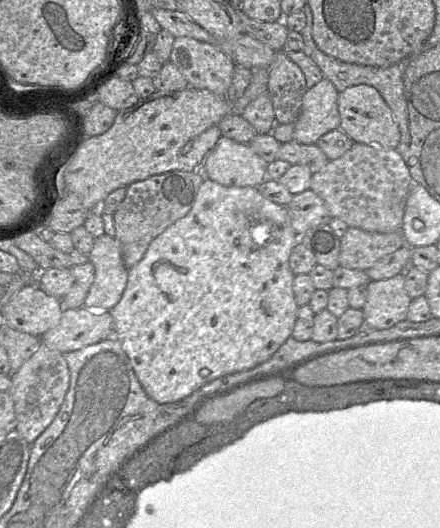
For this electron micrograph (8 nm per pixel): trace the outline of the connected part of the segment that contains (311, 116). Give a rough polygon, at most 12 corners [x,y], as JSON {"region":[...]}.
{"region":[[307,89],[293,141],[316,144],[339,128],[337,89]]}

